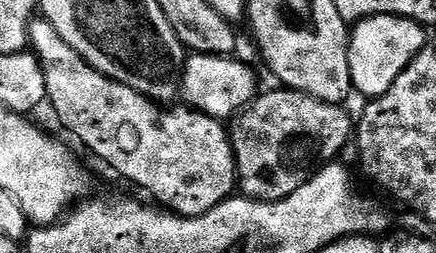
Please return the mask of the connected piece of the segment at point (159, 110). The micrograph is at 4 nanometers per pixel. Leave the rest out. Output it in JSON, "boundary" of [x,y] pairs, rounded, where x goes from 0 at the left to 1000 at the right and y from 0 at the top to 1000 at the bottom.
{"boundary":[[[73,71],[62,146],[69,198],[89,233],[92,265],[101,281],[106,403],[126,435],[138,494],[149,514],[165,518],[232,640],[248,644],[278,704],[312,723],[328,755],[339,755],[367,822],[424,866],[461,858],[532,783],[544,739],[539,609],[530,585],[523,506],[505,474],[429,415],[367,415],[314,368],[314,352],[296,352],[296,336],[278,336],[241,304],[204,261],[181,221],[177,194],[161,186],[140,146],[140,130],[131,130],[131,115],[112,99],[108,75]]]}

